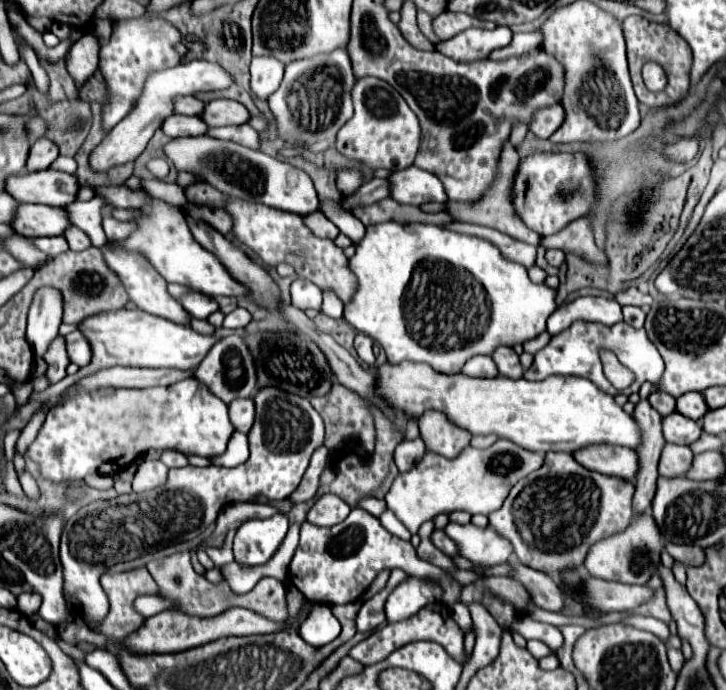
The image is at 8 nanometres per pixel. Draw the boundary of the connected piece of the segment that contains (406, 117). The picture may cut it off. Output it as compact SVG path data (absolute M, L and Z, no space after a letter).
M364 76L352 88L354 116L338 132L336 150L348 160L366 164L368 168L404 170L414 164L420 146L420 126L416 114L408 108L406 100L384 80Z

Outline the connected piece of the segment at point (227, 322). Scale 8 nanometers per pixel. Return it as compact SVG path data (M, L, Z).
M236 308L232 310L226 318L224 318L224 328L232 328L232 330L242 330L248 326L248 322L252 320L250 312L244 308Z

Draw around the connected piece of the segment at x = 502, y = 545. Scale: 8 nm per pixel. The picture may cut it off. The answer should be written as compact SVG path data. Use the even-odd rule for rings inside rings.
M450 522L444 530L456 542L460 556L474 564L474 572L478 576L482 576L486 568L508 562L508 558L514 554L510 540L490 526L478 528L474 524Z

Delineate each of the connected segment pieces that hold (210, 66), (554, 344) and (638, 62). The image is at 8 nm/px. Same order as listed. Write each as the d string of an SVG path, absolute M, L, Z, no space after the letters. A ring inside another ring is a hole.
M192 60L192 62L184 62L178 64L174 68L168 70L160 70L160 72L152 72L144 84L144 90L136 102L136 108L122 120L118 122L108 134L106 138L92 150L90 154L90 166L94 172L106 172L112 166L120 166L126 162L134 162L140 152L146 148L148 140L152 138L154 130L160 128L162 120L170 114L174 114L172 110L172 98L176 94L184 94L190 96L192 92L208 92L208 90L222 90L228 88L234 82L232 74L228 70L224 70L220 64L216 62L208 62L208 60Z
M582 320L574 322L564 332L552 336L552 340L548 342L548 346L534 356L534 364L524 372L524 378L526 380L544 380L544 378L554 376L554 374L584 376L590 382L596 382L596 386L602 392L606 392L610 396L616 396L620 392L608 382L608 378L602 372L602 362L600 362L600 356L598 356L598 350L602 346L608 348L608 350L612 350L618 356L618 360L636 374L636 382L628 390L624 390L622 394L630 396L632 392L638 392L644 382L656 384L660 380L660 376L664 372L664 360L662 360L660 352L656 350L656 346L648 340L648 336L646 336L644 330L636 330L636 328L628 326L626 322L618 322L614 326L606 326L606 324L582 322Z
M630 16L622 21L624 28L624 38L626 46L628 46L628 64L630 64L630 76L632 76L632 84L634 84L634 92L638 96L640 102L644 102L650 108L660 108L660 106L668 106L678 102L688 86L690 86L690 66L692 66L692 50L688 46L688 42L674 32L668 24L656 24L656 22L648 22L646 18L641 16ZM646 62L658 62L664 72L666 72L666 88L662 92L650 92L644 82L642 82L642 66Z

